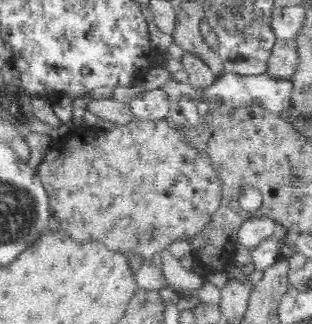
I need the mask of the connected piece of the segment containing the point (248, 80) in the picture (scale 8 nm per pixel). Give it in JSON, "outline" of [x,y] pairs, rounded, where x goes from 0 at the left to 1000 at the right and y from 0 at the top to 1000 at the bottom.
{"outline":[[[718,216],[708,231],[696,231],[683,244],[676,262],[657,278],[644,281],[638,299],[622,299],[625,312],[670,312],[676,306],[715,306],[715,321],[740,327],[776,327],[776,324],[833,324],[849,330],[869,346],[920,343],[933,324],[933,265],[929,244],[885,247],[862,228],[830,231],[766,231],[740,219]]]}

